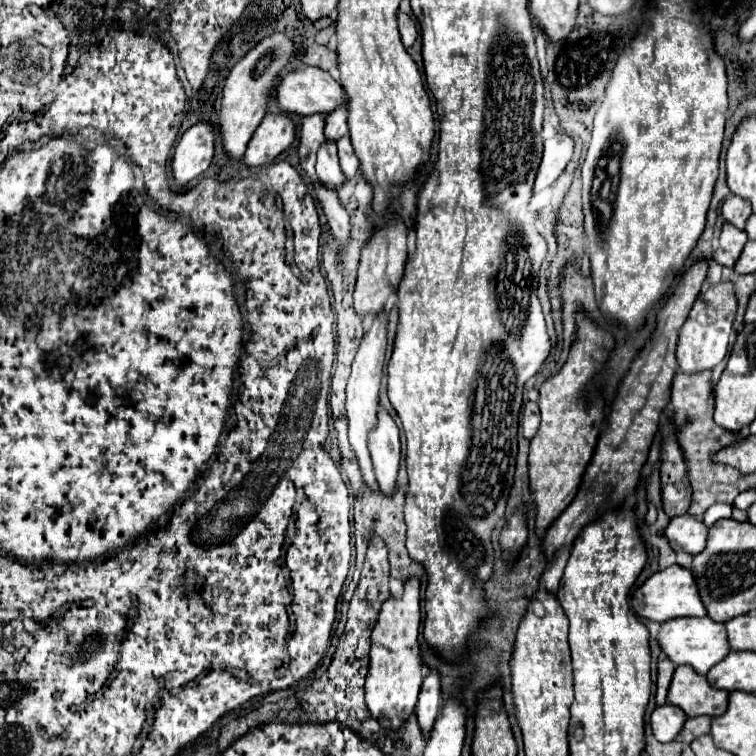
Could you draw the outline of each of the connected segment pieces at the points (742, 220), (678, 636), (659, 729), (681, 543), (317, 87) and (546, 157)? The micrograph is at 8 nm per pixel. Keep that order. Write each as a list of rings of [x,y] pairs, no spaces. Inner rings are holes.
[[[730,195],[724,201],[724,205],[722,205],[722,217],[724,217],[724,221],[726,223],[732,223],[738,229],[744,229],[750,213],[752,213],[750,205],[744,199],[736,197],[736,195]]]
[[[684,617],[684,619],[670,619],[662,625],[658,633],[658,641],[662,651],[676,663],[676,665],[692,665],[696,673],[706,675],[716,663],[720,663],[728,653],[728,635],[724,631],[724,623],[712,621],[706,617]]]
[[[672,703],[656,707],[654,713],[650,715],[650,727],[654,731],[654,737],[662,743],[674,741],[682,731],[684,723],[686,723],[686,715],[680,711],[680,707]]]
[[[688,513],[674,517],[666,527],[666,537],[670,541],[670,547],[674,551],[686,551],[690,555],[704,551],[706,535],[708,535],[706,525]]]
[[[302,67],[288,73],[276,85],[276,91],[280,109],[296,115],[330,115],[340,103],[346,105],[348,99],[340,83],[328,71],[318,67]]]
[[[566,133],[554,135],[552,139],[544,141],[544,155],[542,155],[542,163],[538,167],[534,193],[552,185],[562,175],[562,171],[566,169],[566,165],[572,159],[572,153],[574,153],[574,139]]]

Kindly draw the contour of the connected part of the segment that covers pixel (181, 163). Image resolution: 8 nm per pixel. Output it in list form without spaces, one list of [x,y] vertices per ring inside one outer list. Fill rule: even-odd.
[[[208,121],[192,125],[182,135],[172,159],[174,179],[180,187],[184,187],[188,181],[192,181],[210,167],[214,157],[214,141],[214,127]]]

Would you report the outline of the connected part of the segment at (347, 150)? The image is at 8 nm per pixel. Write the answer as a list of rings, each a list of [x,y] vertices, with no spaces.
[[[342,137],[338,143],[338,157],[340,157],[340,167],[346,175],[346,179],[354,177],[358,173],[358,157],[354,155],[354,149],[352,149],[352,143],[350,143],[350,137]]]

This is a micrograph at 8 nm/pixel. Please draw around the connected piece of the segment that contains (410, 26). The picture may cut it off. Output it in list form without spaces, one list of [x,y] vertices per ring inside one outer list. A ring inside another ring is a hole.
[[[400,13],[400,15],[398,15],[398,27],[400,27],[400,35],[402,35],[402,43],[404,43],[404,47],[406,47],[406,49],[412,47],[412,43],[414,43],[416,37],[418,37],[416,21],[414,21],[410,15]]]

